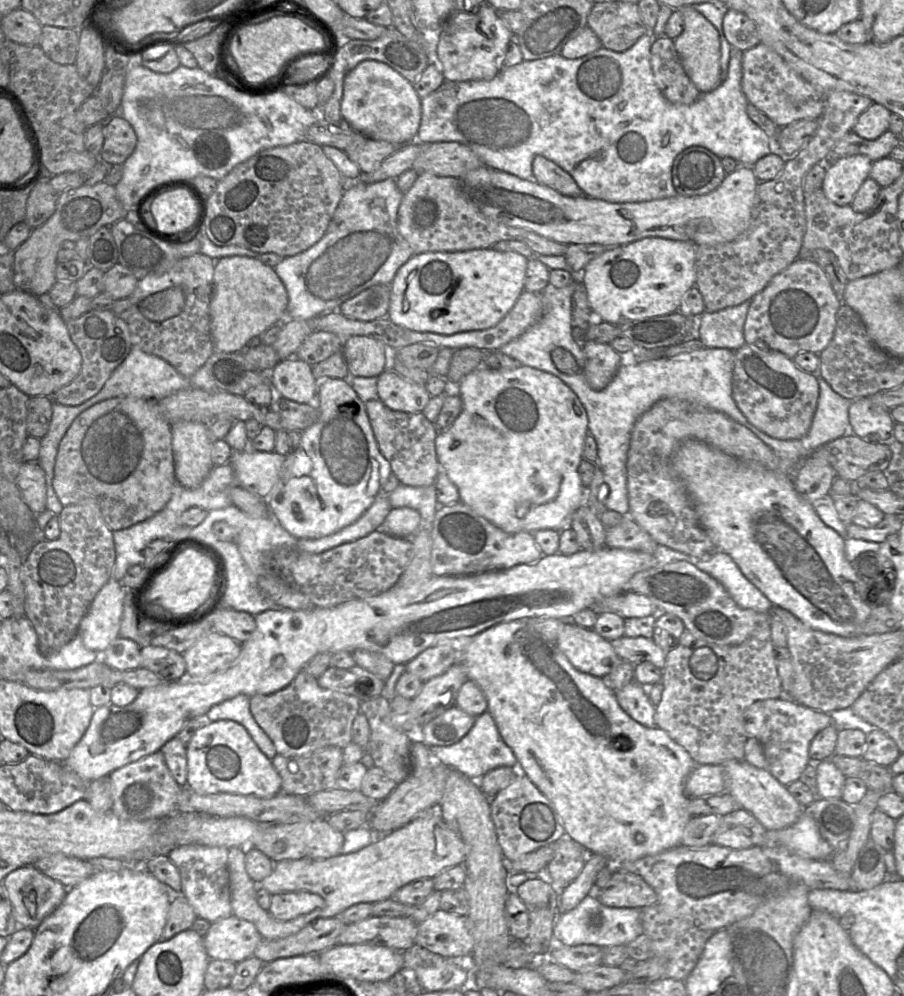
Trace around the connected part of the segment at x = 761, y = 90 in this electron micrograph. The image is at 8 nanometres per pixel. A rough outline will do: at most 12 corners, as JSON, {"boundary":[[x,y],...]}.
{"boundary":[[760,43],[742,51],[748,102],[783,128],[825,94]]}

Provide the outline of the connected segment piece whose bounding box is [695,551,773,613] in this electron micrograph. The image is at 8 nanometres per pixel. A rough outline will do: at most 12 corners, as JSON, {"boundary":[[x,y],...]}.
{"boundary":[[728,554],[695,567],[720,582],[739,607],[771,613],[772,603]]}

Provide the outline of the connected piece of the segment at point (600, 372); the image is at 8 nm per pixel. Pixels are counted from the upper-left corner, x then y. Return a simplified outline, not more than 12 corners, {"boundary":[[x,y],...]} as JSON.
{"boundary":[[585,341],[585,377],[606,388],[623,363],[610,344]]}

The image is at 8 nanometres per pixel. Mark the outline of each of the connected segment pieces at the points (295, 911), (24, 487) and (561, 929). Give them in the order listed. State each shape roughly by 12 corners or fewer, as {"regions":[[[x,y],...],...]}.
{"regions":[[[310,892],[271,895],[269,913],[289,921],[325,900]],[[24,462],[16,484],[36,515],[46,510],[46,477]],[[594,894],[559,914],[557,944],[627,946],[643,934],[641,909]]]}

